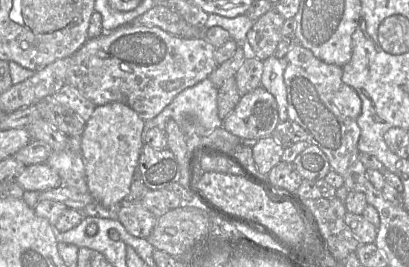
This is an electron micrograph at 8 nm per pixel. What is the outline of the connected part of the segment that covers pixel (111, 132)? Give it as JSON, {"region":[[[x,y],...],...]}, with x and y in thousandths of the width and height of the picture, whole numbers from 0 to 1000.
{"region":[[[274,382],[235,397],[198,509],[198,573],[218,723],[259,779],[284,783],[318,719],[350,547],[355,457],[323,404]]]}

